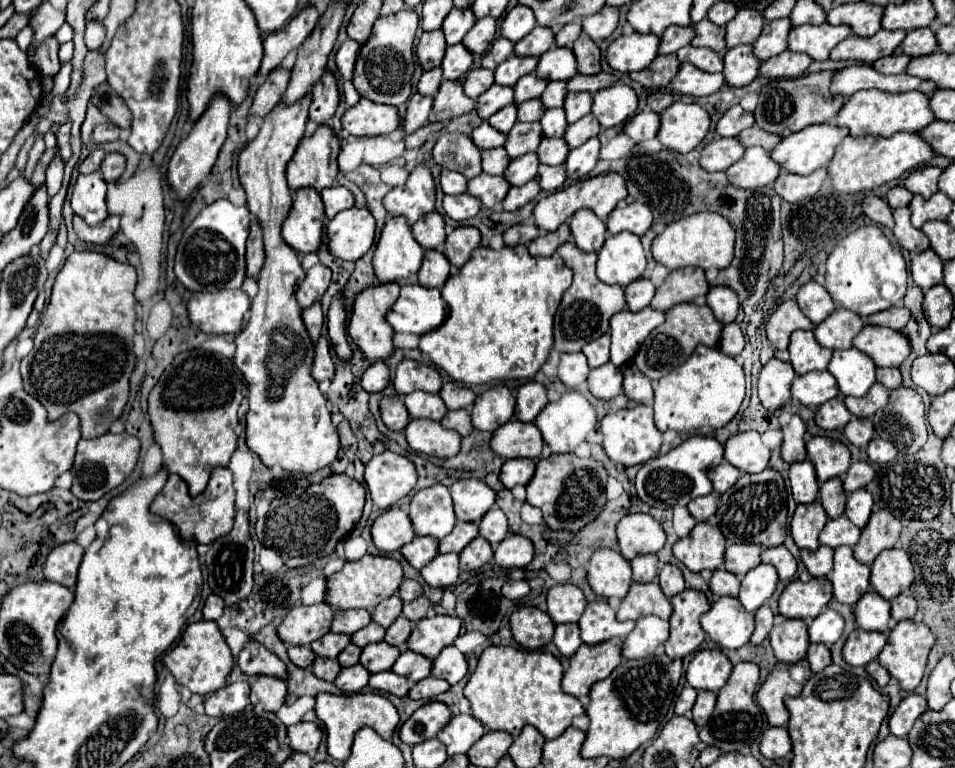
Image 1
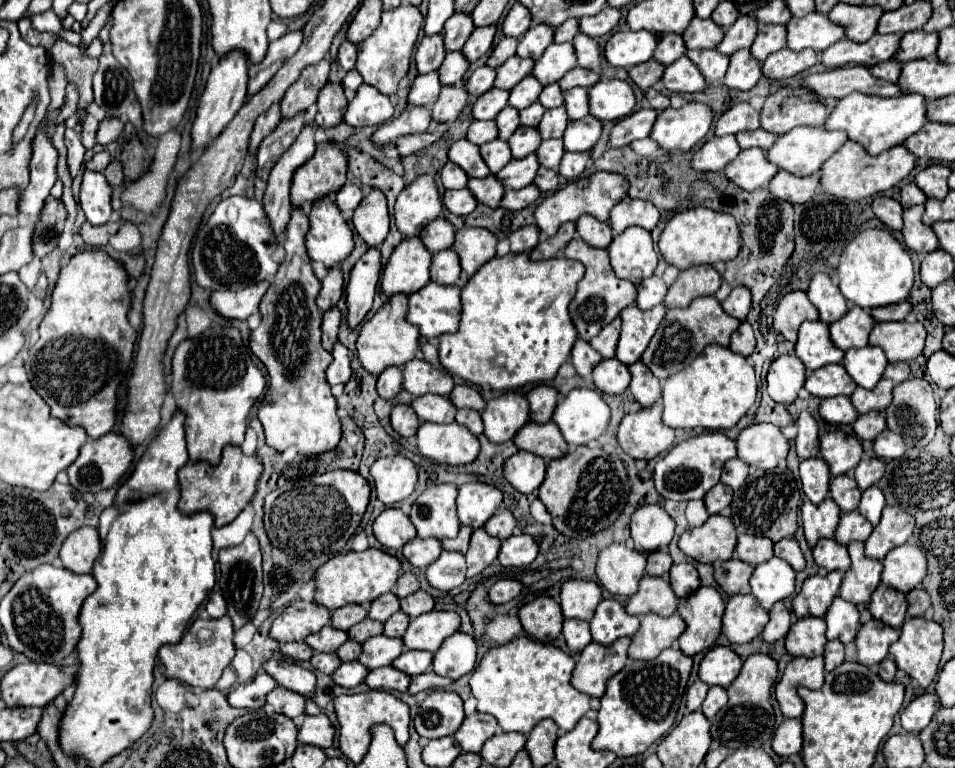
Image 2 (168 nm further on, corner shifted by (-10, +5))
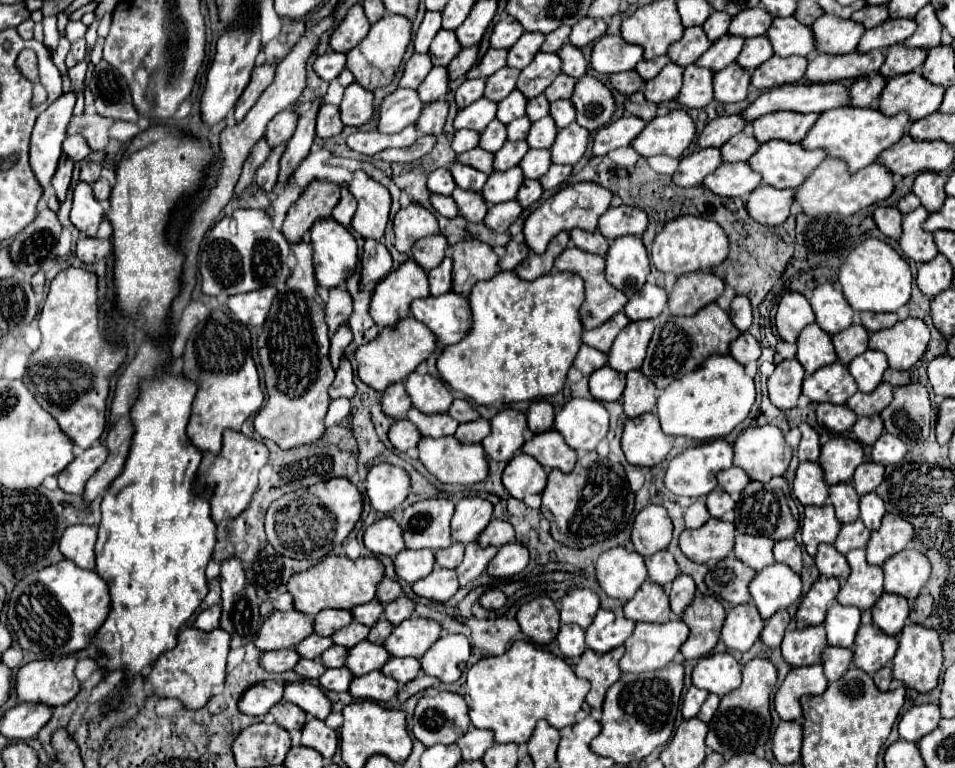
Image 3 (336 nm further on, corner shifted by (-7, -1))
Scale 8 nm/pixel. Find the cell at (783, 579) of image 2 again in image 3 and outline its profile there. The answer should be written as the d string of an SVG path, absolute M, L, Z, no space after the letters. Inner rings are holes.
M772 564L756 574L750 584L752 600L764 620L794 604L802 594L802 580L792 568Z

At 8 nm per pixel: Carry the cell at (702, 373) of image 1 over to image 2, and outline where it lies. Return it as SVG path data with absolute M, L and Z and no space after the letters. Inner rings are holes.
M709 344L687 368L667 378L663 384L663 422L669 428L733 428L739 418L753 406L757 380L747 358L725 346Z

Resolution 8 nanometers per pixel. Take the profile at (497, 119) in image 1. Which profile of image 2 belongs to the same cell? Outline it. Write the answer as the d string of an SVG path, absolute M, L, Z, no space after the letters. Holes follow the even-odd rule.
M503 108L499 114L497 114L497 126L499 126L499 138L501 140L509 140L509 136L517 130L519 126L519 110L517 108Z

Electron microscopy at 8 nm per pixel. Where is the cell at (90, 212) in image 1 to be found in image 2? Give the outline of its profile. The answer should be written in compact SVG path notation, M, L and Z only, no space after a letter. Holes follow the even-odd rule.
M93 170L83 172L79 204L81 204L87 220L93 226L101 226L101 224L109 222L111 192L113 192L113 188L107 184L107 180L101 172L93 172Z

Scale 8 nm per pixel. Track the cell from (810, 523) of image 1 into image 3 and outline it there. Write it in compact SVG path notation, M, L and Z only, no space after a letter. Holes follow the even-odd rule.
M828 502L824 506L806 506L802 520L802 542L810 556L816 556L820 542L832 544L840 532L842 524L834 516L834 506Z

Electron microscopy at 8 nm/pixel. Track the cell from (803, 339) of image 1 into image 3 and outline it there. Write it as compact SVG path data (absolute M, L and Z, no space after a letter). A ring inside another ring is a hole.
M810 324L800 332L796 356L806 374L814 374L818 368L834 364L838 360L830 334L826 334L818 324Z

